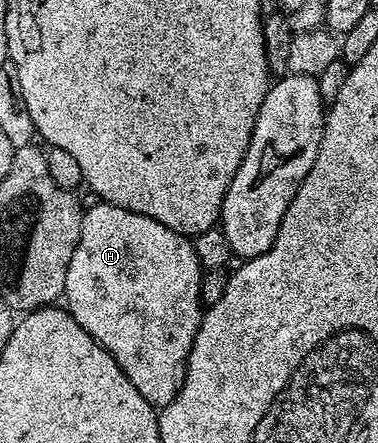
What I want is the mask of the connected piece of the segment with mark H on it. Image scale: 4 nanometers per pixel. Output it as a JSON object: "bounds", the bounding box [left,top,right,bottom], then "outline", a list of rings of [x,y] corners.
{"bounds":[62,202,205,410],"outline":[[[95,202],[92,208],[88,207],[84,211],[83,221],[81,222],[81,238],[77,242],[77,250],[73,250],[73,262],[69,262],[69,270],[65,274],[65,290],[62,299],[65,301],[67,311],[71,313],[71,317],[78,324],[83,325],[83,329],[113,357],[117,366],[121,366],[121,370],[129,378],[129,382],[133,382],[133,386],[137,386],[141,398],[145,398],[151,404],[154,404],[156,409],[162,410],[165,405],[172,404],[183,385],[183,379],[187,373],[187,359],[191,354],[191,347],[197,338],[197,330],[203,320],[205,311],[203,295],[201,294],[204,271],[205,269],[197,258],[194,243],[188,237],[182,236],[181,233],[169,230],[169,226],[157,222],[151,216],[137,214],[125,210],[121,206],[113,206],[102,202]]]}

